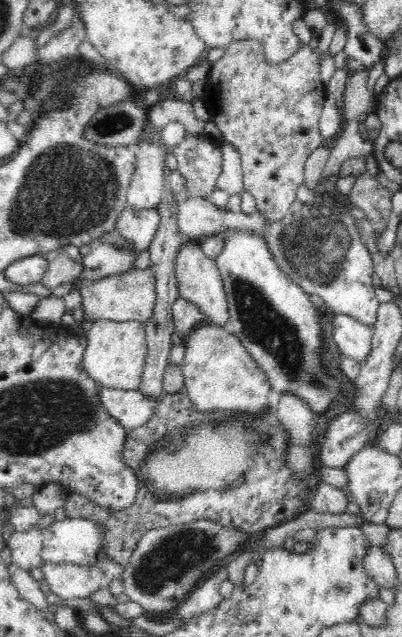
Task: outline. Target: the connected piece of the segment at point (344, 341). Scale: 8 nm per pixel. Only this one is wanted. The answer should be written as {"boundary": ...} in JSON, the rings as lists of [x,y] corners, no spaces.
{"boundary":[[[345,314],[333,317],[333,340],[347,358],[365,362],[372,349],[372,328]]]}

